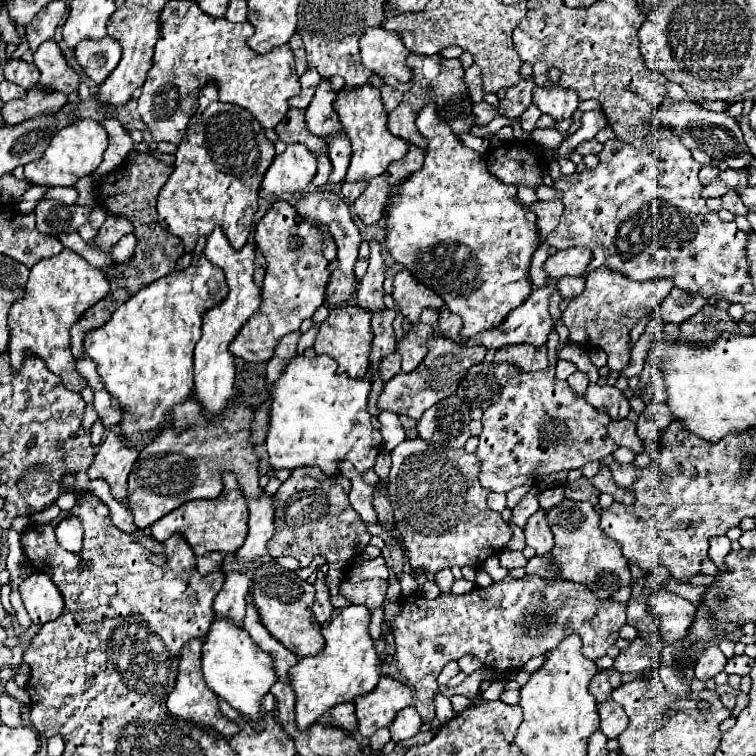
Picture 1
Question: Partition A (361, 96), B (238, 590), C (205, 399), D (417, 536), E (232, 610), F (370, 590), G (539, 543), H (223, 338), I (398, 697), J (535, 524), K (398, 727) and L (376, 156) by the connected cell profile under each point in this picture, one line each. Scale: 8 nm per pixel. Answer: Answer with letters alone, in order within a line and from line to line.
A L
B E
C H
D
F
G J
I
K

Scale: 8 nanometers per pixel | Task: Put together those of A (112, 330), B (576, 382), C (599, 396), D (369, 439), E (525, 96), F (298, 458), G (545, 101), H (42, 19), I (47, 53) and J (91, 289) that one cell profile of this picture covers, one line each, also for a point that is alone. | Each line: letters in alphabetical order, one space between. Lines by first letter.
A
B
C
D F
E
G
H
I
J

